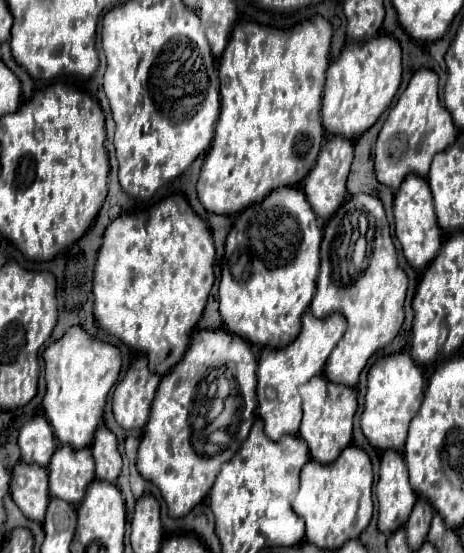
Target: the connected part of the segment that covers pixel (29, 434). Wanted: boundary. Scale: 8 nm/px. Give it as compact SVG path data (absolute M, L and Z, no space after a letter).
M33 416L23 424L17 444L21 448L21 460L27 464L33 462L47 466L53 452L57 450L57 440L53 438L49 422L43 416Z

